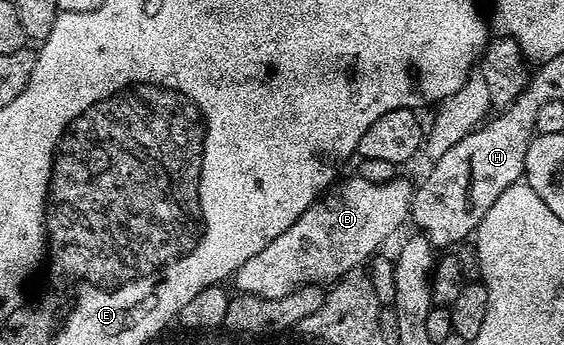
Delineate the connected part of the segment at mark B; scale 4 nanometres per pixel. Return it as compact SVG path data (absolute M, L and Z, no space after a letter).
M355 174L351 180L346 180L343 184L335 183L325 195L315 200L312 207L304 210L304 214L300 214L300 218L296 218L296 222L292 222L292 226L288 226L284 234L280 234L280 238L274 238L272 242L268 242L268 246L264 246L264 250L260 250L260 254L248 258L248 262L244 262L244 266L240 266L240 270L234 273L232 284L238 287L235 289L239 293L271 300L284 298L297 288L325 285L325 280L337 282L346 273L362 266L366 259L369 261L378 252L377 248L405 220L409 221L411 216L412 187L410 188L408 181L395 178L377 184L361 174Z

